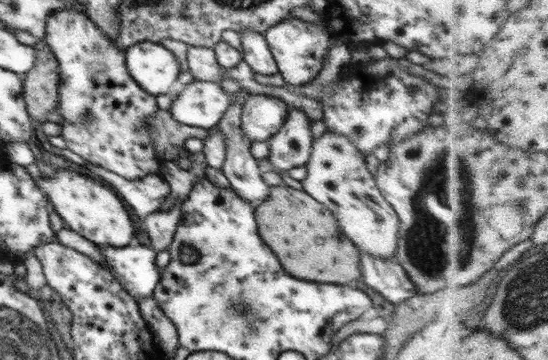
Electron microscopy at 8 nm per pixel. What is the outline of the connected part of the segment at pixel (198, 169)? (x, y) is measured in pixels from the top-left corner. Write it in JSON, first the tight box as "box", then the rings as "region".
{"box":[162,159,205,201],"region":[[[193,159],[190,161],[190,170],[179,168],[174,161],[162,161],[162,177],[170,186],[171,194],[179,201],[186,199],[199,179],[205,178],[204,166]]]}

